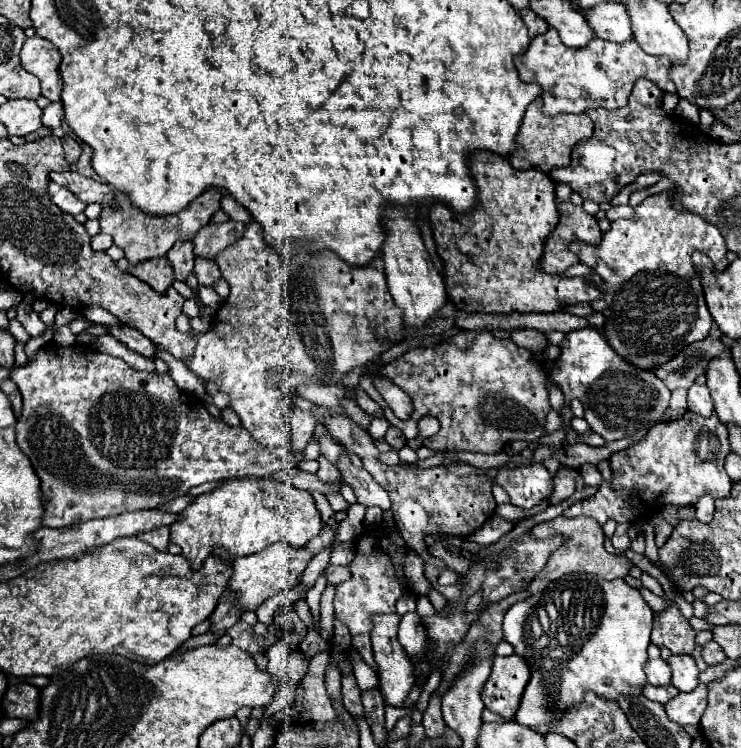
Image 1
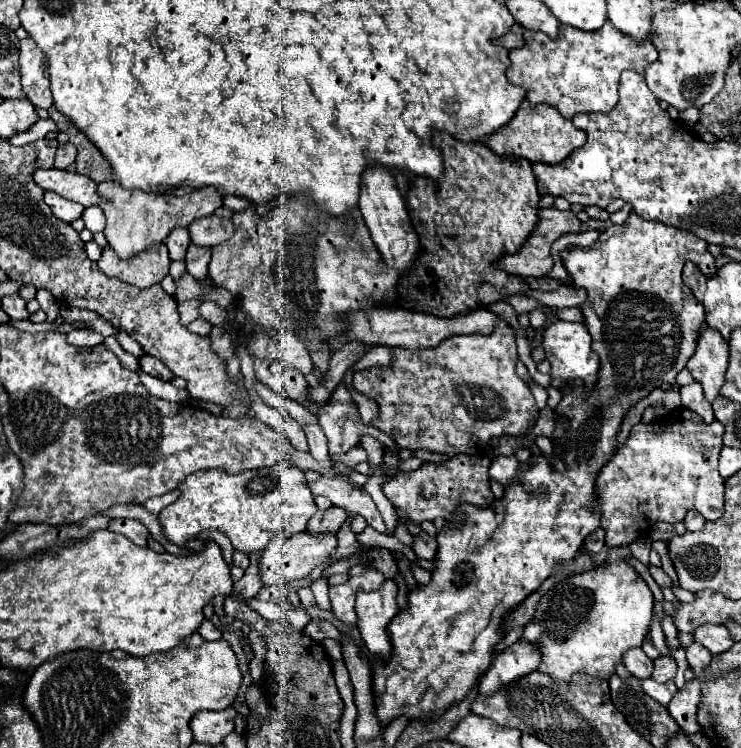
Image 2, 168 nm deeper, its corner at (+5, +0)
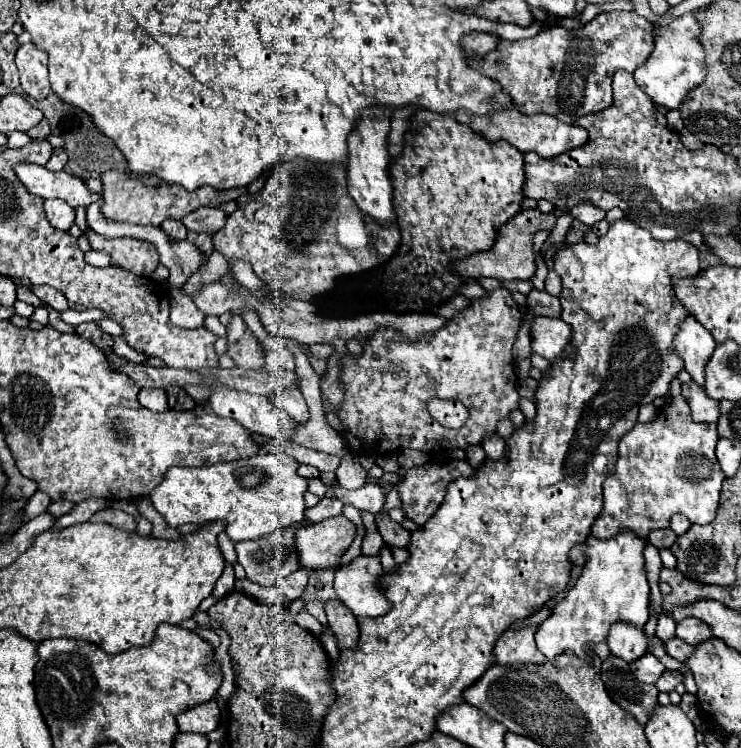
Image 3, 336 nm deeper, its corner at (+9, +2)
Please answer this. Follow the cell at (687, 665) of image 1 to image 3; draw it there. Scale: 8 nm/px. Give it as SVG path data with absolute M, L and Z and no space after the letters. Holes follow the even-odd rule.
M653 654L641 656L639 660L631 662L629 668L635 674L635 678L643 684L655 684L661 678L661 674L665 672L665 666Z

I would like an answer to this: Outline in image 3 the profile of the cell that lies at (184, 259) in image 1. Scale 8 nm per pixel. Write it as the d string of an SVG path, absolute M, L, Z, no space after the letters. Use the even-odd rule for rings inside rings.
M167 218L167 220L161 224L161 228L163 228L173 240L185 240L185 238L187 238L187 228L185 228L183 222L179 222L179 220Z

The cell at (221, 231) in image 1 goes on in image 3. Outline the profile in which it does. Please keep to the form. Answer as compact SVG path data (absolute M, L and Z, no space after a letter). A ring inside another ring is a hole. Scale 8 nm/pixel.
M203 206L189 212L181 222L187 226L187 230L215 234L225 226L225 220L227 220L227 214L223 210L213 208L213 206Z

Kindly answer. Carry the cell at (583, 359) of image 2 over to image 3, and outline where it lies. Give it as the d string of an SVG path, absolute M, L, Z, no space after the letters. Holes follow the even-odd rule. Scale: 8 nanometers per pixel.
M535 318L531 322L531 350L549 362L561 358L563 352L569 348L571 326L561 318Z

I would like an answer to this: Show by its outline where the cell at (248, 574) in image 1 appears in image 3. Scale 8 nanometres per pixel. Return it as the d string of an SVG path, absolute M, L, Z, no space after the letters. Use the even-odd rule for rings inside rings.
M343 514L297 530L297 550L301 566L307 570L337 568L355 534L357 526Z

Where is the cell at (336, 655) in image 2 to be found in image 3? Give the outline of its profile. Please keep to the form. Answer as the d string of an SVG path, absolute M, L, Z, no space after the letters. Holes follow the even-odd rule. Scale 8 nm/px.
M311 601L305 605L307 611L320 621L323 628L328 627L327 616L324 610L324 605L319 601Z

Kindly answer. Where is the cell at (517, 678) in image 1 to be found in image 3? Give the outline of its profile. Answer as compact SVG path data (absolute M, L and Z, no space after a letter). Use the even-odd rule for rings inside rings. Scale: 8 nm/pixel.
M537 626L509 628L495 646L495 662L503 666L511 662L545 664L547 658L535 646L535 632Z

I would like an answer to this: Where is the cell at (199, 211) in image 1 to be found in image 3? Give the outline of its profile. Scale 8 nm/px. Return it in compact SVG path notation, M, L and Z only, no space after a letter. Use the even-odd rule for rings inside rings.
M109 170L101 174L103 180L103 198L105 204L101 208L103 216L109 220L119 220L119 222L131 222L131 224L141 224L141 226L161 226L165 218L175 218L181 220L185 214L191 210L197 210L201 206L219 206L227 200L233 200L235 192L225 192L225 190L215 190L211 186L201 186L193 192L187 192L179 184L161 184L161 186L145 186L137 178L129 178L127 172Z

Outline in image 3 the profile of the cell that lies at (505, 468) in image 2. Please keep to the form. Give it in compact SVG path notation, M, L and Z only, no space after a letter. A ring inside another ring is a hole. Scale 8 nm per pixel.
M491 434L491 436L483 438L481 448L483 448L485 454L487 454L489 458L493 458L493 460L499 460L499 458L505 454L505 442L503 442L503 438L501 438L499 434Z

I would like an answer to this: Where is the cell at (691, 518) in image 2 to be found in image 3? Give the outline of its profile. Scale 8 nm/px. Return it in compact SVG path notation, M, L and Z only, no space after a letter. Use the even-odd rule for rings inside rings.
M675 514L675 516L671 518L671 530L673 530L677 536L685 534L685 532L689 530L689 526L691 526L691 522L689 522L687 518L683 518L683 514Z

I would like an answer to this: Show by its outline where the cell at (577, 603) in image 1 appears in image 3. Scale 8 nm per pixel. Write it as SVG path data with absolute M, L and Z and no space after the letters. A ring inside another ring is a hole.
M625 530L609 540L589 536L585 544L587 560L583 564L581 576L567 592L567 596L557 602L553 614L539 626L535 634L537 648L547 656L549 662L555 662L555 656L567 650L591 662L585 646L589 646L591 642L605 642L611 624L629 622L637 628L643 628L649 620L649 582L643 558L647 542L631 530Z

